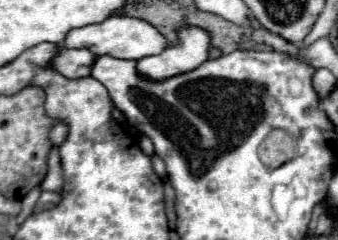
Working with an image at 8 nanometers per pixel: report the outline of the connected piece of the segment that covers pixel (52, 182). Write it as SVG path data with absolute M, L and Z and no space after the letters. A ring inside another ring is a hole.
M53 146L49 152L49 158L47 158L47 174L45 174L45 180L41 182L41 190L61 192L61 186L63 186L63 176L61 176L59 150L57 150L57 146Z

